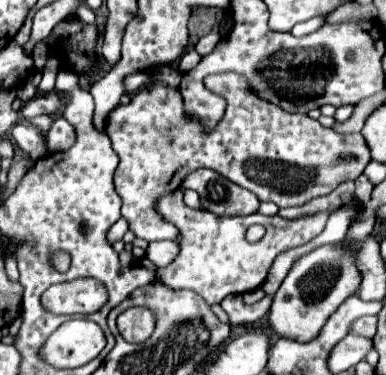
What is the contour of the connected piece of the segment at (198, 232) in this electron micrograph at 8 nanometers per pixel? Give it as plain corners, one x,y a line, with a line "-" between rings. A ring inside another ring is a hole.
180,190
170,192
168,196
162,196
158,202
158,208
166,220
170,220
172,224
178,226
180,236
182,236
182,240
180,240
182,250
180,250
178,258
170,266
158,270
158,274
156,274
158,280
170,288
194,290
210,306
222,302
228,294
244,294
254,288
260,288
268,276
268,270
270,270
274,258
280,252
298,248
298,246
310,242
312,238
316,238
324,230
326,220
332,214
332,210
326,210
326,212
316,212
316,214
308,214
308,216
298,216
294,220
282,218
278,214
276,216
250,214
250,216
220,218
204,208
198,208
198,210
188,208
182,202
-
250,224
266,226
266,236
256,244
250,244
244,236
246,228

